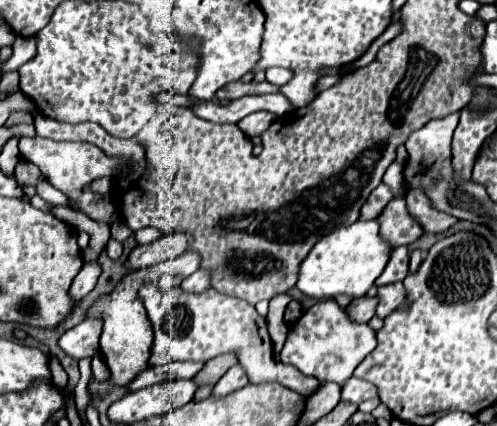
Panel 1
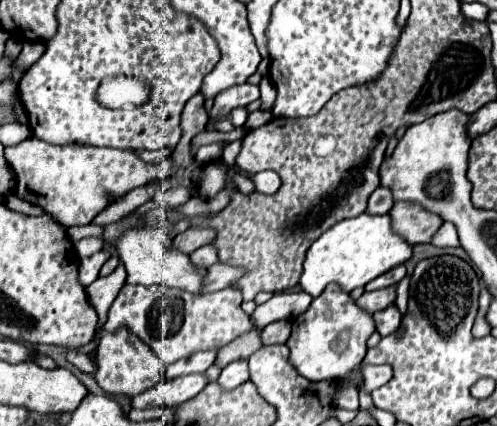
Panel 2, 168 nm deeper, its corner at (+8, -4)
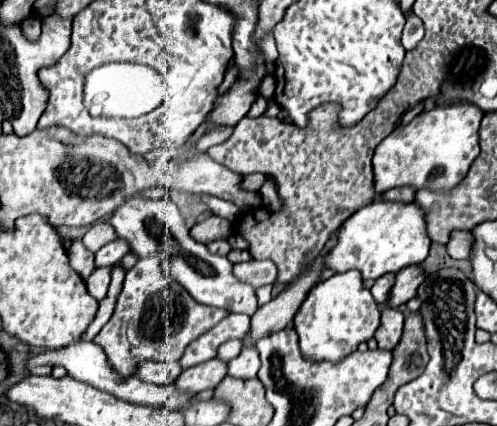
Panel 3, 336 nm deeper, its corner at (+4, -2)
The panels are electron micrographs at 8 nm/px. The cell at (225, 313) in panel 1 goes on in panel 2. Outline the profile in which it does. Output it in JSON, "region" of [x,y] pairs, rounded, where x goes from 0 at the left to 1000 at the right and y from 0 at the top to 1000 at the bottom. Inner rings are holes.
{"region":[[[249,669],[217,725],[217,754],[209,777],[254,768],[278,796],[306,815],[306,824],[342,857],[366,838],[390,833],[394,824],[439,819],[487,786],[507,768],[503,744],[487,730],[487,688],[479,678],[451,678],[439,688],[378,692],[342,674],[282,674]]]}

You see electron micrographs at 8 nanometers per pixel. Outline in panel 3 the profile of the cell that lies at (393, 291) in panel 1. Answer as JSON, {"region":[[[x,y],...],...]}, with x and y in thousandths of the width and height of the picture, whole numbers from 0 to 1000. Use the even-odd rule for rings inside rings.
{"region":[[[769,725],[769,758],[753,786],[753,796],[761,800],[761,819],[793,819],[809,791],[809,768],[813,739],[801,725]]]}

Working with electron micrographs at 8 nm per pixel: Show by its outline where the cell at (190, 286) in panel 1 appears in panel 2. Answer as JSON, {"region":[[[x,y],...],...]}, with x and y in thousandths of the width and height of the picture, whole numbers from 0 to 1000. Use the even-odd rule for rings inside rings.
{"region":[[[431,617],[419,631],[419,655],[410,655],[410,688],[423,683],[443,683],[455,674],[467,674],[479,664],[479,655],[487,646],[495,646],[499,636],[491,627],[467,627],[459,617]]]}

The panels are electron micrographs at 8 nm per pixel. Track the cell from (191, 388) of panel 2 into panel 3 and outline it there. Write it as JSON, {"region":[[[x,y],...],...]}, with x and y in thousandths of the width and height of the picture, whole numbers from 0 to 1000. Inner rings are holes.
{"region":[[[427,843],[419,852],[402,852],[394,862],[366,871],[350,904],[354,904],[354,913],[362,913],[362,923],[390,927],[410,913],[431,913],[451,885],[455,885],[455,852]]]}

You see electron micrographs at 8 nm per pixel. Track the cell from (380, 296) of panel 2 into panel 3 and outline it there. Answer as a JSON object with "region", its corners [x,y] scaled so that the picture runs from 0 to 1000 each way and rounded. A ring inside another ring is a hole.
{"region":[[[841,622],[813,627],[805,641],[797,641],[797,664],[781,688],[777,721],[801,721],[825,707],[837,692],[837,678],[849,660],[853,660],[853,641]]]}

